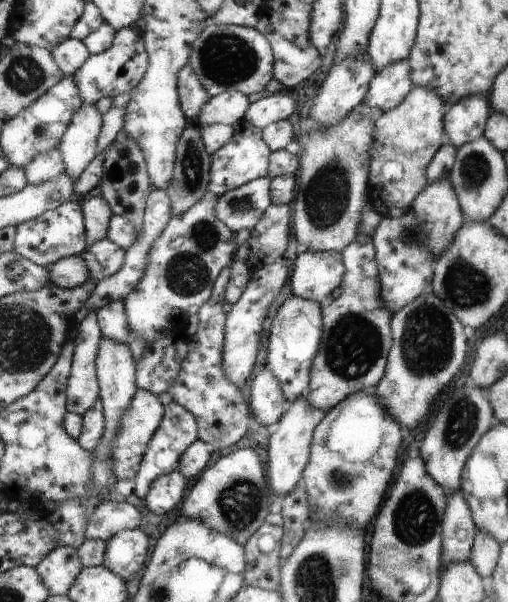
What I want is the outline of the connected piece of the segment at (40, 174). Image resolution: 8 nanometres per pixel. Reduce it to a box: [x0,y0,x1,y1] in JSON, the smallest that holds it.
[27,149,67,184]

